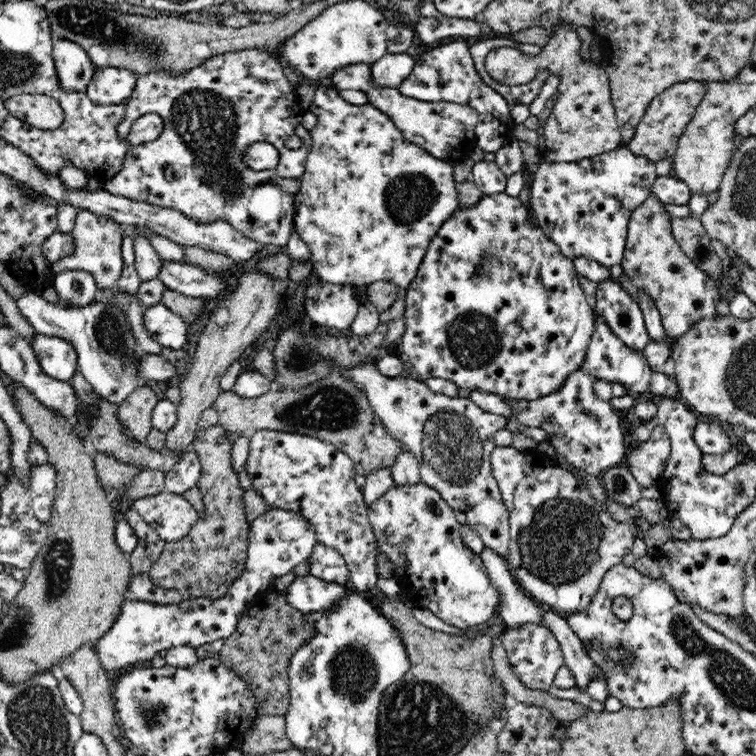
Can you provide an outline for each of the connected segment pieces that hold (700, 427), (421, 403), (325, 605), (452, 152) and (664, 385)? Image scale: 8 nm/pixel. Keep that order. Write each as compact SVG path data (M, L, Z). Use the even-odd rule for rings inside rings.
M698 422L694 428L694 441L703 454L726 454L733 448L735 443L732 435L726 434L726 431L718 424L706 424Z
M360 362L358 366L334 372L366 391L374 415L378 416L387 432L418 461L421 482L437 490L453 510L464 512L467 522L479 533L485 547L505 557L510 540L509 512L491 470L491 452L497 447L494 434L506 428L508 419L496 413L484 412L469 398L448 397L444 393L432 391L425 380L402 375L398 378L384 376L372 362Z
M306 575L296 577L288 586L286 595L287 601L300 612L320 612L332 608L350 590L350 586Z
M354 64L354 66L340 68L329 77L332 80L332 86L338 90L366 94L368 103L388 115L396 127L402 131L406 140L421 146L440 160L455 164L471 158L478 149L474 133L474 130L478 129L478 113L471 106L444 101L426 102L402 96L398 88L391 90L387 86L378 86L371 79L371 69L366 64Z
M594 309L594 332L590 338L590 344L586 348L586 358L583 367L589 370L598 379L606 379L609 383L620 383L626 387L631 395L643 392L652 392L655 395L672 399L679 392L678 383L675 377L668 377L662 371L654 372L647 365L646 359L641 352L626 346L606 324L603 316L600 316Z

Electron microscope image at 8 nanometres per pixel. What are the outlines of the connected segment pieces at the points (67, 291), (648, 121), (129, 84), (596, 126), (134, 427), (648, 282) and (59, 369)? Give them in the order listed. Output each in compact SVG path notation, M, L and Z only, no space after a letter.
M82 270L60 272L52 285L63 306L74 304L79 307L90 304L98 291L94 275Z
M687 80L667 88L662 94L655 96L646 108L642 120L635 127L634 136L627 142L626 147L638 156L645 156L655 163L663 158L671 159L676 152L678 139L682 136L686 124L698 104L706 94L706 85L703 81Z
M97 68L86 93L94 104L125 104L139 76L126 68Z
M560 23L538 54L540 68L550 71L550 74L559 74L561 78L556 103L543 124L545 143L540 149L543 161L579 161L621 146L622 137L611 101L609 76L603 63L595 65L583 60L580 51L582 40L572 30L572 24Z
M148 385L140 386L130 394L131 396L118 405L116 417L130 439L145 443L145 439L153 430L151 417L158 402L158 396Z
M652 194L633 210L621 266L632 284L654 301L667 336L675 340L686 334L698 320L717 314L716 304L720 302L720 296L728 296L728 289L722 289L720 278L712 279L684 254L673 237L671 216L663 205Z
M36 333L31 345L44 374L70 382L78 370L77 352L70 341Z

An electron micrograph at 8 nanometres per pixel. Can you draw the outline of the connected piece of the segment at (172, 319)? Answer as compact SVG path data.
M162 301L145 307L143 323L148 334L163 347L178 350L187 342L189 326Z

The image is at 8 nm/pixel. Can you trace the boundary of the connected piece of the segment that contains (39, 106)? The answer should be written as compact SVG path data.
M23 94L8 99L5 107L10 116L42 130L58 130L64 118L63 108L46 95Z

